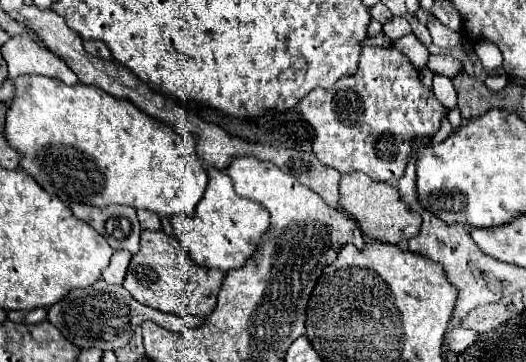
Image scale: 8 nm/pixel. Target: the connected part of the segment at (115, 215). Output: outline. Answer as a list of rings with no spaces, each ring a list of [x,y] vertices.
[[[72,204],[72,214],[90,224],[100,236],[106,238],[112,250],[138,252],[140,246],[140,224],[136,210],[130,206],[104,206],[94,208],[86,204]]]

